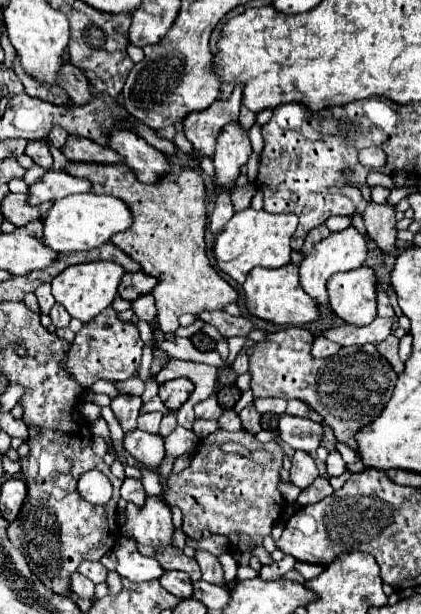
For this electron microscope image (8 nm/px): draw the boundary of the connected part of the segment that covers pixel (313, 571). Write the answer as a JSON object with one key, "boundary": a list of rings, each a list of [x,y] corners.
{"boundary":[[[297,561],[294,569],[296,569],[304,579],[310,580],[312,577],[318,577],[318,573],[322,573],[322,565],[314,565]]]}

